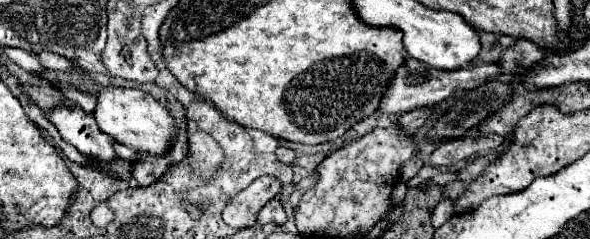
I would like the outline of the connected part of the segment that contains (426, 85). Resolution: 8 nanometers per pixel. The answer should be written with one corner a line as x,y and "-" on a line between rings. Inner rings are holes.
405,55
403,65
395,71
393,79
389,81
387,91
381,97
379,111
387,113
387,115
399,115
399,113
407,113
407,111
413,111
419,107
431,107
431,105
447,99
455,89
473,89
475,85
483,85
489,79
495,79
497,75
499,75
499,65
495,65
495,63
487,63
487,65
479,65
479,67
471,67
471,69
441,71
441,69
433,69
433,67
425,65
423,61
417,61
409,55

